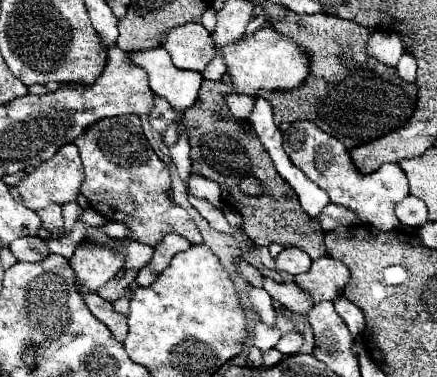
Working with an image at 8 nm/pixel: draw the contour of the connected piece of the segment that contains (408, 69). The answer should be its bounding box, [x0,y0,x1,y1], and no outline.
[396,53,416,81]

